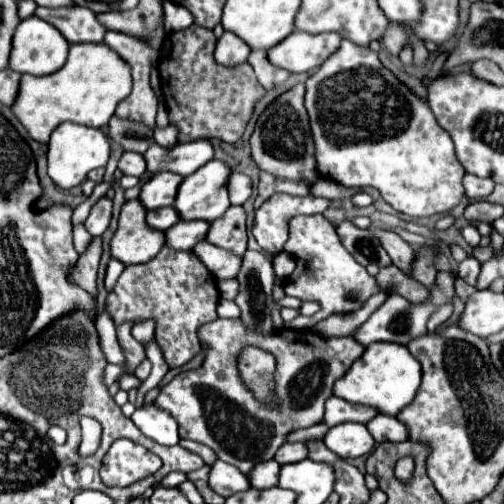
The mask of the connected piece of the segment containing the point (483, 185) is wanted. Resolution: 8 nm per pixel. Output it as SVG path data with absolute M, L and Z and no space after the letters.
M465 175L465 195L469 199L485 199L491 195L495 183L489 181L489 179L479 179L479 177L473 177L473 175Z

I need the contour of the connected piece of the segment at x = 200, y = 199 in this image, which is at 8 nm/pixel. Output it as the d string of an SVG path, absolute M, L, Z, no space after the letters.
M217 159L199 167L193 175L183 179L175 197L175 211L181 221L215 221L229 209L225 181L231 169Z

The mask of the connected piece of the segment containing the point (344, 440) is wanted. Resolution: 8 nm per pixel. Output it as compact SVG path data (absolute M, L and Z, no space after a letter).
M345 423L329 429L323 441L333 453L337 453L343 459L355 459L367 455L375 445L365 425L353 425L353 423Z

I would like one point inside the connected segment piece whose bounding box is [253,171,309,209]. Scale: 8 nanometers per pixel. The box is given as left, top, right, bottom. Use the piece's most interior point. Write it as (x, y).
(267, 183)

